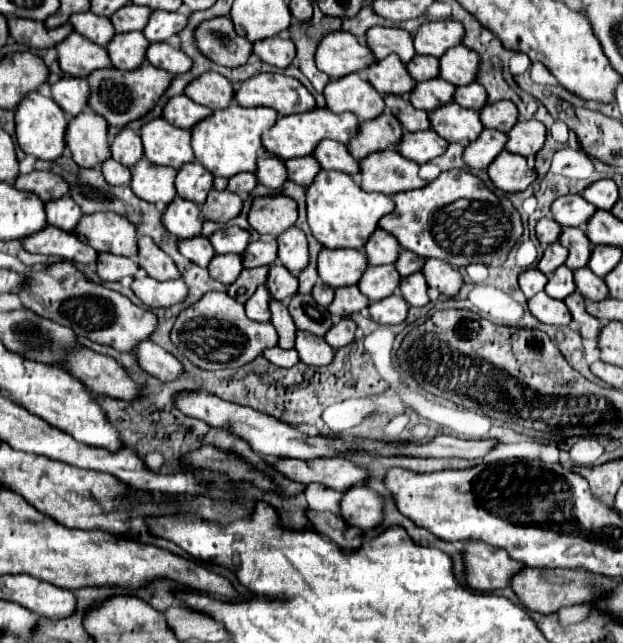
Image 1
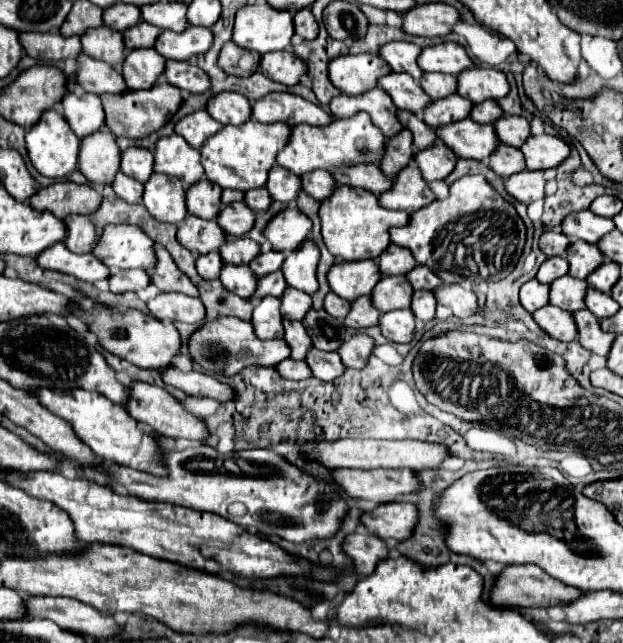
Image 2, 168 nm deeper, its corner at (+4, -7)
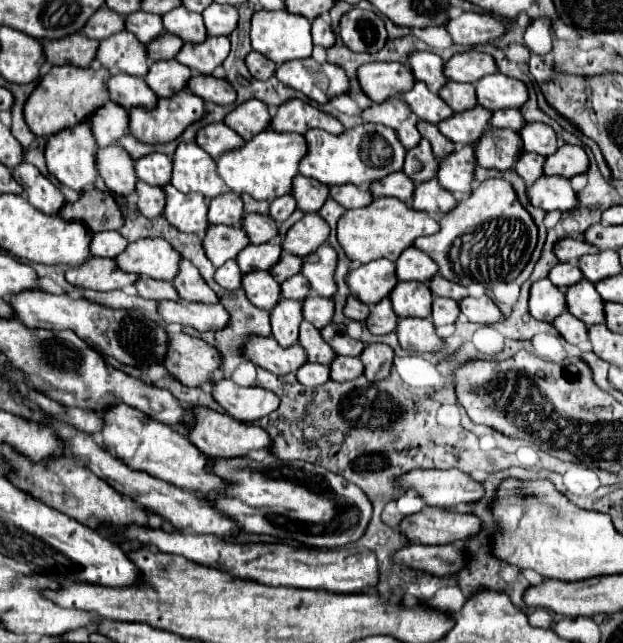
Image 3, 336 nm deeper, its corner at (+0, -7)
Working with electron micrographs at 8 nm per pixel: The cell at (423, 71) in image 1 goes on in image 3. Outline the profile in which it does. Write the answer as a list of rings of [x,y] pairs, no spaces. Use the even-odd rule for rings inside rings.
[[[448,81],[440,93],[438,93],[456,113],[458,111],[466,111],[468,107],[476,105],[476,93],[474,93],[474,85],[468,83],[454,83]]]

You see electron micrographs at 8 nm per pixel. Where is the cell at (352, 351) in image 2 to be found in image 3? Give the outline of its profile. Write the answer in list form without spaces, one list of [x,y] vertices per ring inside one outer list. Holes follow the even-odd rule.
[[[370,343],[360,353],[360,361],[364,363],[364,375],[368,381],[378,381],[388,375],[388,369],[392,365],[394,351],[384,343]]]

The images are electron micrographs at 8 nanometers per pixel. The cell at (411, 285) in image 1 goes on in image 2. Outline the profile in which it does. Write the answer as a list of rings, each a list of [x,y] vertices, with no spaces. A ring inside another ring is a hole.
[[[414,291],[412,311],[420,321],[432,321],[436,313],[436,297],[432,291]]]

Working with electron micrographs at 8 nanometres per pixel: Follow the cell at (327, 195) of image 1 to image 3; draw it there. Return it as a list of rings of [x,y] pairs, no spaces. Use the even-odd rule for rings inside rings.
[[[376,197],[372,199],[368,207],[344,211],[344,215],[338,219],[336,235],[338,235],[338,243],[342,245],[346,257],[354,261],[356,265],[362,265],[362,263],[370,263],[380,257],[394,261],[406,247],[412,245],[416,237],[432,235],[436,231],[438,231],[438,223],[430,215],[410,209],[400,199]]]

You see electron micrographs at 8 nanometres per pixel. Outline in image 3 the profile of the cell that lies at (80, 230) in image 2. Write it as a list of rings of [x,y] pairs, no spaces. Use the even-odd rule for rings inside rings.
[[[100,231],[92,235],[90,241],[90,255],[96,257],[116,257],[120,251],[124,251],[124,245],[128,241],[118,231]]]

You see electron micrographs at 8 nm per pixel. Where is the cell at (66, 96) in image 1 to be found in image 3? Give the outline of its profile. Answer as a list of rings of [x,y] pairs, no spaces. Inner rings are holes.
[[[112,101],[100,105],[88,121],[98,147],[116,143],[122,135],[128,133],[128,111]]]

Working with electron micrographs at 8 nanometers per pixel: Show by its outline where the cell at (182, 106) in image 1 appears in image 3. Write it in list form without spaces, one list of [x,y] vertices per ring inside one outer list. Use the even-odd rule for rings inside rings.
[[[210,123],[202,129],[198,129],[196,133],[196,143],[208,153],[212,155],[212,159],[218,159],[220,153],[236,149],[244,143],[244,139],[240,139],[240,135],[236,135],[230,127],[226,127],[224,123]]]

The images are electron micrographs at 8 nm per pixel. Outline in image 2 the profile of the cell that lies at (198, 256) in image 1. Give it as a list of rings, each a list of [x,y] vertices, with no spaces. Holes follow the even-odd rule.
[[[218,251],[208,253],[208,255],[200,255],[196,261],[196,269],[202,279],[218,279],[222,265],[224,265],[224,261],[220,259]]]

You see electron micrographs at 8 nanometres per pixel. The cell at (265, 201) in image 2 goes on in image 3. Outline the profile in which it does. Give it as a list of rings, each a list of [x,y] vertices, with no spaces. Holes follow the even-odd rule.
[[[282,195],[282,197],[276,197],[272,203],[270,203],[270,217],[274,221],[284,221],[292,211],[296,209],[296,201],[292,199],[292,195]]]

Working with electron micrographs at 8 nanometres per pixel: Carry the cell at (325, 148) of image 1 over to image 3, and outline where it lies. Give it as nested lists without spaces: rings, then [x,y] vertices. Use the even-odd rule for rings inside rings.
[[[398,171],[398,173],[392,173],[392,175],[386,175],[382,179],[372,181],[368,185],[368,191],[374,197],[388,195],[388,197],[396,197],[400,201],[408,201],[408,199],[412,199],[412,187],[414,187],[414,181],[408,179],[402,171]]]

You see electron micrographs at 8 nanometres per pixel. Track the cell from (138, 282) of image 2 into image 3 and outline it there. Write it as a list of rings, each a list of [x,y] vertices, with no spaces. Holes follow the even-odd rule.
[[[138,277],[134,287],[144,299],[154,299],[154,301],[178,299],[176,289],[168,281],[158,281],[158,279],[152,279],[152,277]]]

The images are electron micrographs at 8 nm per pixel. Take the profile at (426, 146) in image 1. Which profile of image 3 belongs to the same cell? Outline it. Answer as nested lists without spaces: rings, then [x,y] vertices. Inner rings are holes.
[[[466,145],[464,149],[454,151],[452,155],[446,155],[444,159],[440,159],[436,179],[444,189],[466,193],[472,189],[474,167],[476,167],[474,149],[472,145]]]

